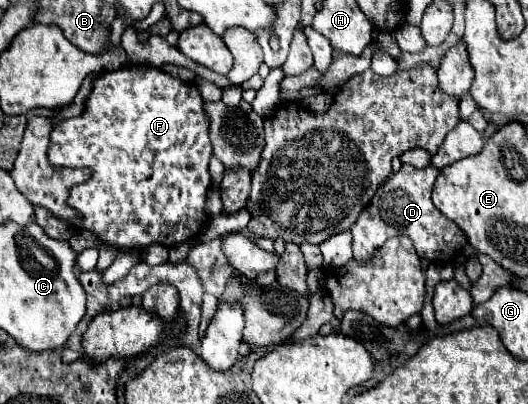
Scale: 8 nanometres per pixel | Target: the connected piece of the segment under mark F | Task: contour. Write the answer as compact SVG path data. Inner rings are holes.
M131 65L101 73L95 79L83 113L55 125L47 157L55 169L75 165L93 167L93 179L71 187L67 203L77 211L83 227L103 243L119 251L141 251L153 243L171 247L195 237L209 221L205 201L211 185L209 159L213 151L207 129L203 99L193 83L171 77L151 65Z

